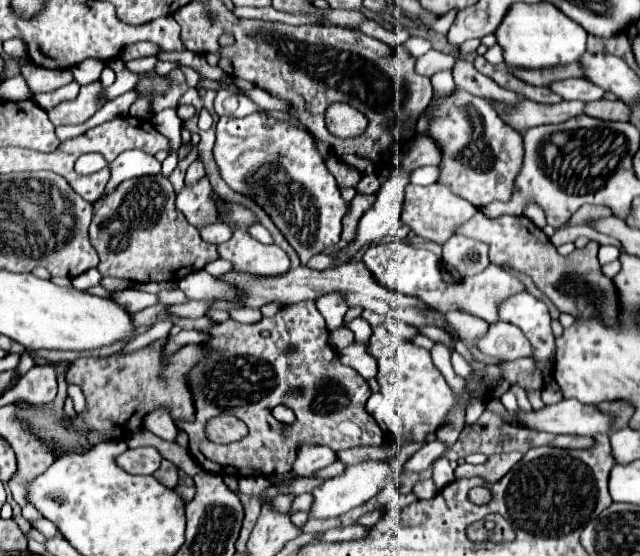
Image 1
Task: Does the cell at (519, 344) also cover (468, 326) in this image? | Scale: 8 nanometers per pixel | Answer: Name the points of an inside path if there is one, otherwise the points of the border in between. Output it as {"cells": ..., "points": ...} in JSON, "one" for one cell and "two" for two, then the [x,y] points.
{"cells":"two","points":[[489,325],[487,334],[478,342],[478,346],[483,353],[504,359],[505,361]]}

